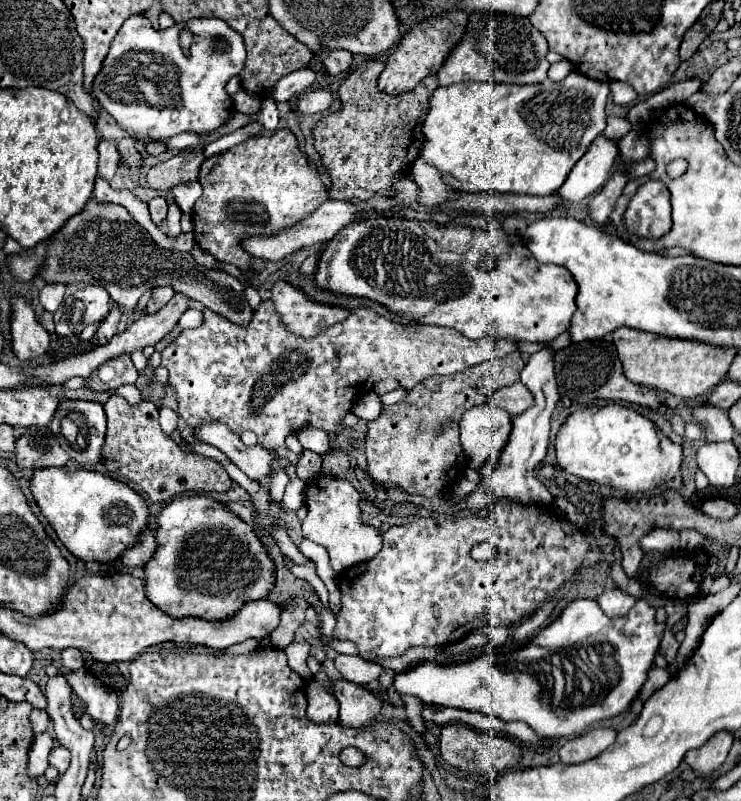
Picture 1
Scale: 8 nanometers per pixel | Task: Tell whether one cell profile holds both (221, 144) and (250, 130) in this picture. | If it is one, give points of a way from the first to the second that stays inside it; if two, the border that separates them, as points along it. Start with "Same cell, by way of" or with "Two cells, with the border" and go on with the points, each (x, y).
Same cell, by way of (235, 139)

